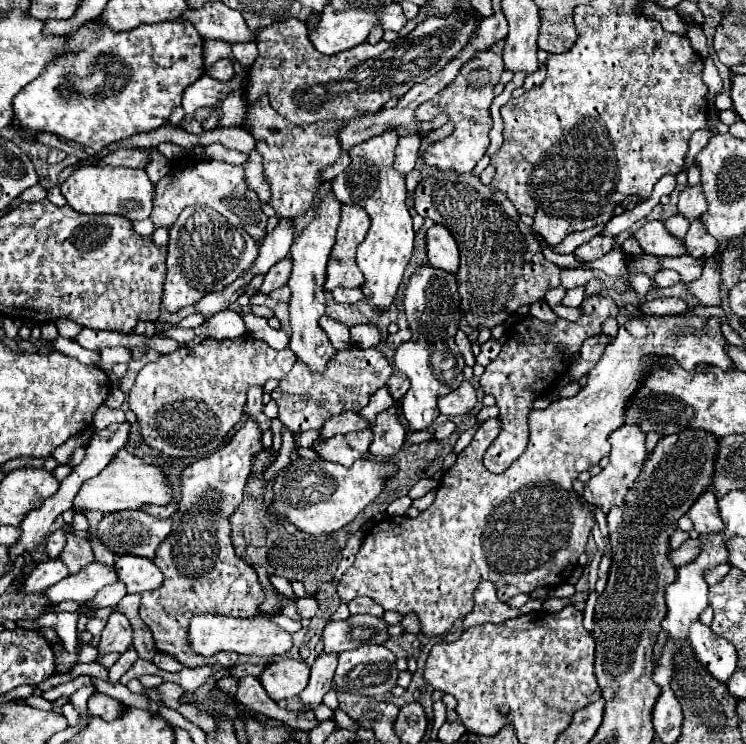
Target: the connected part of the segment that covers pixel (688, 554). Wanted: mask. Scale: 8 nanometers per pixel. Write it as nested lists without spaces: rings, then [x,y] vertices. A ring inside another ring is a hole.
[[[688,539],[686,543],[680,545],[680,549],[676,549],[676,551],[670,553],[670,561],[672,561],[676,567],[680,567],[680,565],[686,565],[686,563],[694,561],[694,559],[698,557],[698,553],[700,553],[698,541]]]

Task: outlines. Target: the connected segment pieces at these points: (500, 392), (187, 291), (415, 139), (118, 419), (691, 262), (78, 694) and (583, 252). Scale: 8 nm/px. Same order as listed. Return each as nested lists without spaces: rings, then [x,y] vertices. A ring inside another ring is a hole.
[[[590,295],[580,305],[578,321],[558,319],[554,323],[544,323],[528,315],[512,325],[510,337],[502,343],[500,355],[486,367],[484,375],[480,377],[480,387],[484,389],[484,393],[494,395],[496,405],[500,409],[498,419],[502,421],[500,435],[484,453],[484,465],[488,471],[504,473],[524,453],[528,445],[528,413],[532,411],[534,399],[556,387],[558,379],[568,373],[574,355],[580,353],[582,343],[588,337],[600,335],[602,323],[608,317],[618,317],[618,313],[620,307],[610,297]]]
[[[186,207],[170,229],[168,241],[168,273],[164,281],[162,305],[170,313],[194,305],[200,297],[228,287],[258,255],[254,239],[238,227],[232,227],[220,213],[208,207]]]
[[[408,133],[404,137],[400,137],[398,145],[396,145],[396,161],[394,161],[394,169],[398,169],[400,173],[408,175],[418,159],[418,147],[420,147],[420,135],[418,133]]]
[[[102,405],[96,413],[94,413],[94,429],[100,431],[104,427],[108,427],[110,423],[124,423],[124,411],[122,409],[110,409],[106,405]]]
[[[682,255],[682,257],[662,257],[662,267],[664,269],[674,269],[680,273],[682,281],[694,281],[696,277],[700,277],[702,269],[704,269],[704,261],[692,257],[692,255]]]
[[[93,685],[84,686],[70,696],[69,700],[74,705],[76,711],[87,713],[87,715],[90,716],[88,710],[88,699],[95,691]]]
[[[596,235],[596,237],[590,239],[588,243],[580,245],[580,247],[576,249],[574,255],[580,257],[580,261],[590,263],[590,261],[596,261],[596,259],[604,257],[606,253],[610,253],[610,251],[614,249],[614,245],[616,245],[616,239],[614,239],[614,237],[608,237],[608,235]],[[590,255],[596,255],[596,257],[590,257]]]

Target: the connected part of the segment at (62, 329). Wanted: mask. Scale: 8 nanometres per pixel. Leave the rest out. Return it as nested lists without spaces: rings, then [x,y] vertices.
[[[56,319],[54,323],[56,323],[58,333],[60,333],[62,337],[68,337],[68,339],[74,339],[74,337],[82,331],[82,327],[80,327],[78,323],[70,321],[70,319]]]

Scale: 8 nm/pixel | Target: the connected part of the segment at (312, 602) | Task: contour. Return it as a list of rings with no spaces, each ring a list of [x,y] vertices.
[[[316,595],[312,597],[304,597],[304,599],[298,599],[298,613],[302,619],[312,619],[316,613],[318,613],[318,599]]]

